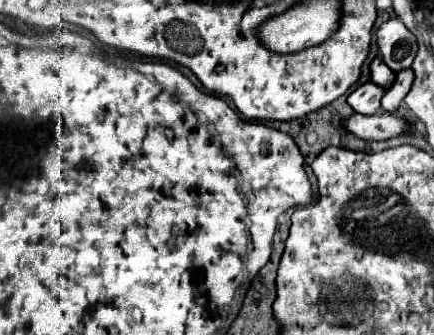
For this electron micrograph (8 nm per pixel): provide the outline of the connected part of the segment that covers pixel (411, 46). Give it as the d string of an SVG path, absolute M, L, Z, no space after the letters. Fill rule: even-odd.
M400 18L386 20L376 30L376 38L380 54L392 72L410 68L418 46L416 46L416 36L402 24Z

